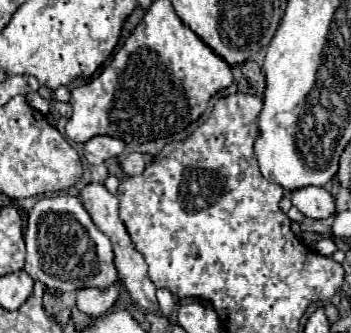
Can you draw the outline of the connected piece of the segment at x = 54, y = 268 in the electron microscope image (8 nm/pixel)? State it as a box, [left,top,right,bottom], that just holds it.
[24,195,118,291]

